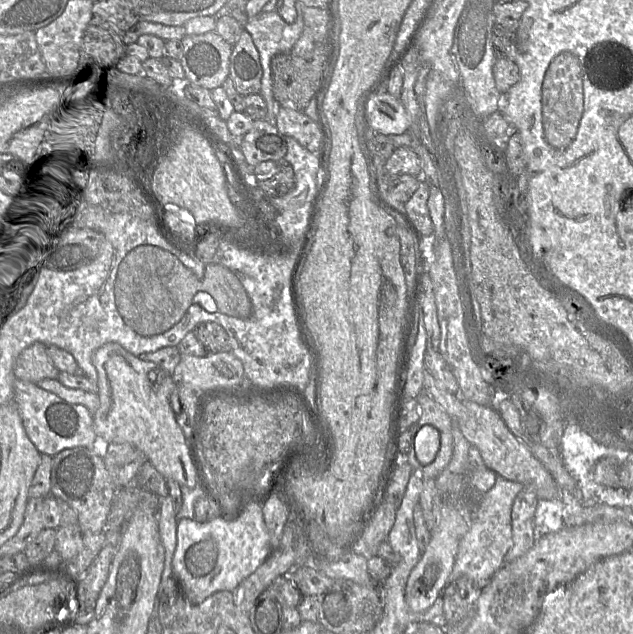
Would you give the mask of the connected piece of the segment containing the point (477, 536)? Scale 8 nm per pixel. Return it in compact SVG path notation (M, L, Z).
M499 475L495 484L480 499L473 511L473 521L469 531L459 542L452 572L447 584L461 576L467 576L478 588L480 580L490 580L504 564L504 557L512 545L511 511L514 499L523 489L523 484L505 479Z

